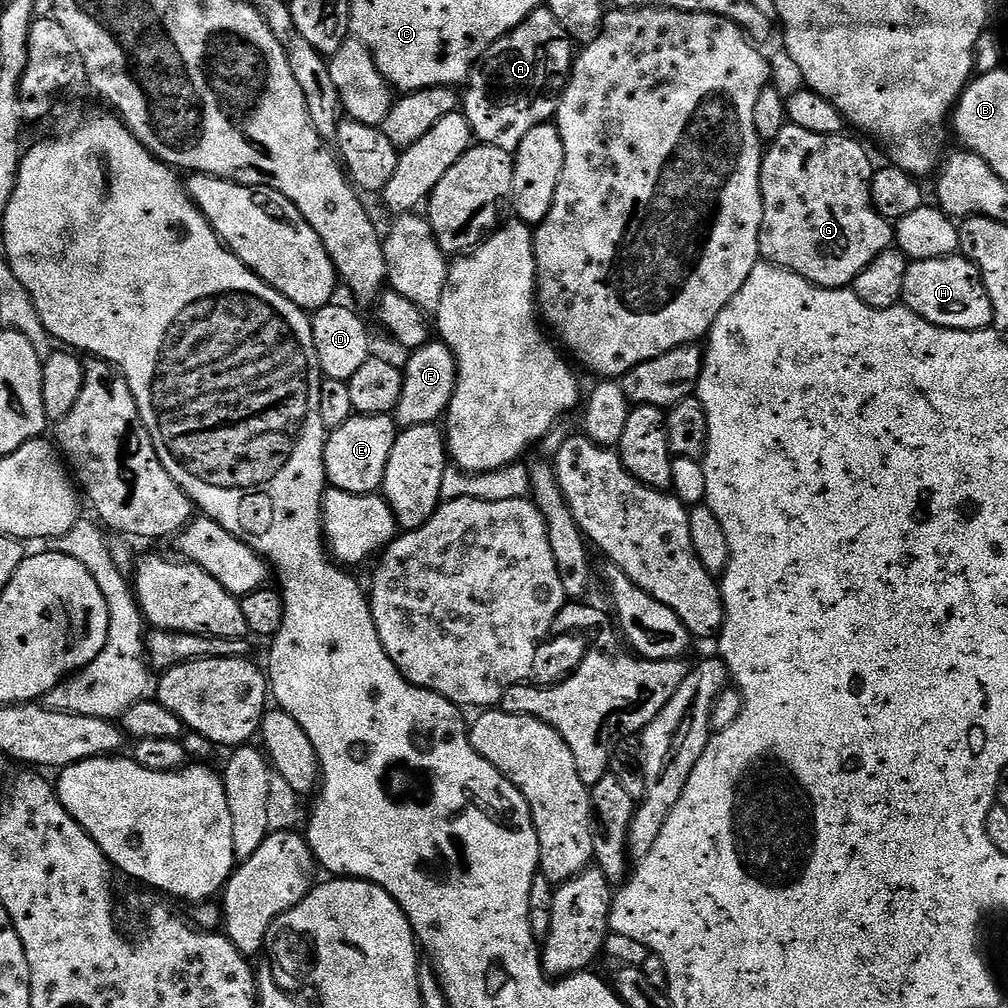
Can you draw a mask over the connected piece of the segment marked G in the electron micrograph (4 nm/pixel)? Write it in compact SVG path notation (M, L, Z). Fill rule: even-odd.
M788 124L767 145L760 171L762 194L762 230L760 254L767 263L790 270L819 288L848 288L882 254L893 247L894 228L882 218L872 201L870 188L874 163L868 152L848 134L827 136L810 134L798 126Z

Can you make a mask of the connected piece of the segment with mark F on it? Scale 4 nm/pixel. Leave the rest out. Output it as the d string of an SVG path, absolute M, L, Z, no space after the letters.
M429 340L422 347L413 349L409 356L402 370L402 394L394 409L394 419L403 429L439 421L438 418L441 419L448 411L457 384L456 358L444 341Z

